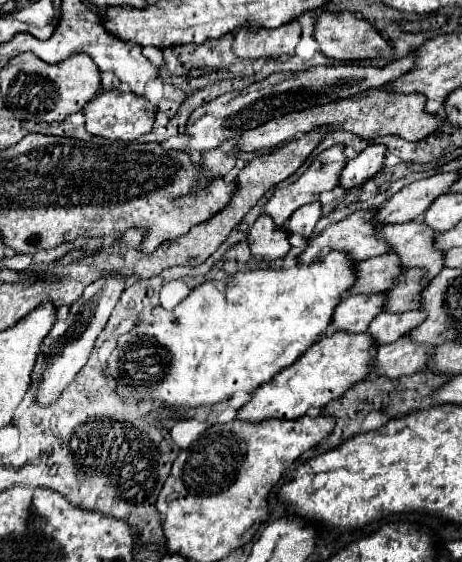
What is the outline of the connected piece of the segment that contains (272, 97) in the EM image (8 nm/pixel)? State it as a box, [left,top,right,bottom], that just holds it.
[185,55,415,151]

